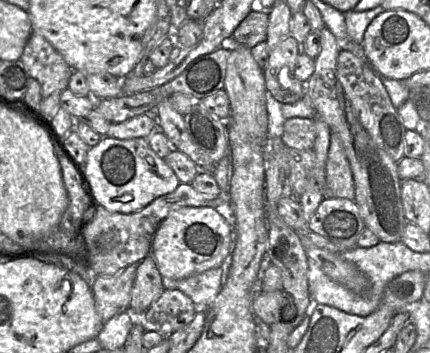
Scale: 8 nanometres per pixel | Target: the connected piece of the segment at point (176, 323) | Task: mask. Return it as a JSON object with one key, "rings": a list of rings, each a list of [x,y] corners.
{"rings":[[[164,289],[142,313],[144,331],[155,331],[168,337],[187,326],[195,316],[192,299],[178,289]]]}

